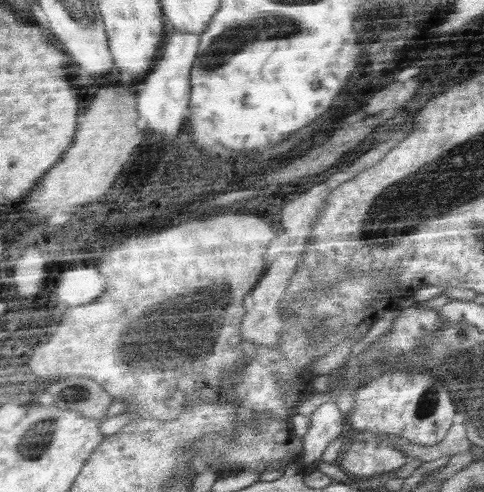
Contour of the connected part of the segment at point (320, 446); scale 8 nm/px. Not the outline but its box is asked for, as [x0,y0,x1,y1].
[298,401,346,473]

